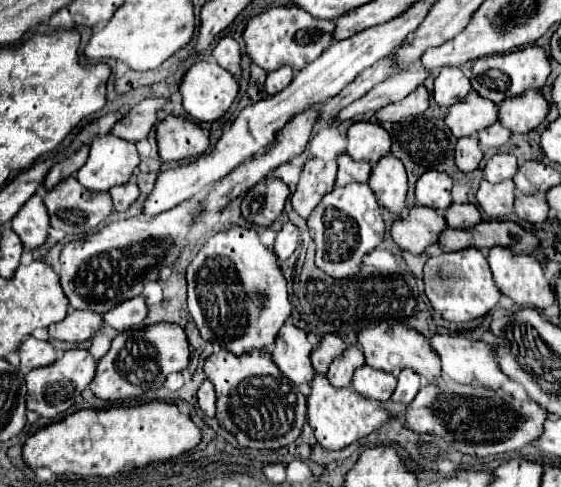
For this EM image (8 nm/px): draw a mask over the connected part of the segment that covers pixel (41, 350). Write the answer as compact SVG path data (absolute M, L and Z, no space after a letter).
M33 336L25 338L19 346L19 356L21 356L21 364L27 368L41 368L41 366L49 366L57 360L57 352L55 348L45 342L45 340L37 340Z

